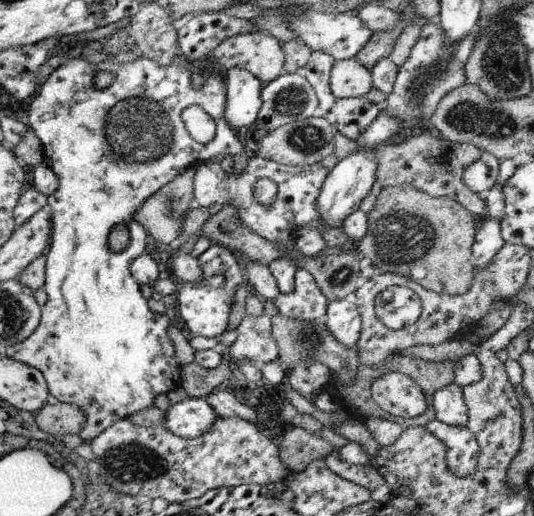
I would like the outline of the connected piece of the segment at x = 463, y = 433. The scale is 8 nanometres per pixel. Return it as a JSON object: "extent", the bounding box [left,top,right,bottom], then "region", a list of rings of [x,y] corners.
{"extent":[425,419,479,478],"region":[[[434,419],[425,427],[446,444],[446,464],[450,472],[462,478],[476,472],[479,444],[467,425],[448,426]]]}

